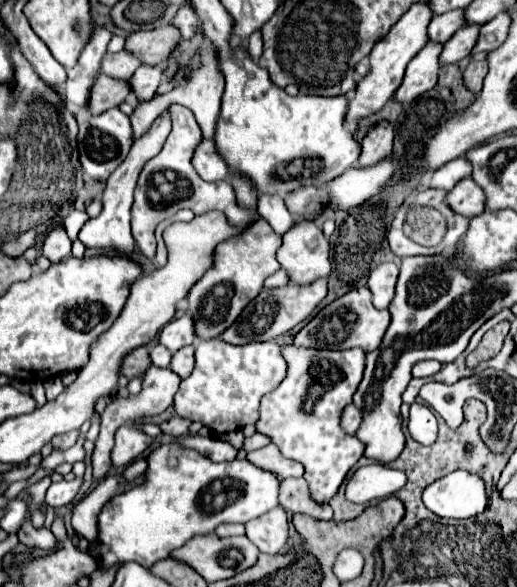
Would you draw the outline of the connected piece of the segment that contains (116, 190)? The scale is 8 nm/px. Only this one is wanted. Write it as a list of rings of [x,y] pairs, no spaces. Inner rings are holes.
[[[166,114],[158,116],[154,120],[154,124],[150,126],[150,130],[138,138],[134,144],[132,144],[132,150],[130,154],[126,156],[126,160],[112,172],[112,176],[108,178],[108,184],[106,184],[106,190],[102,194],[102,200],[104,200],[104,208],[100,212],[100,216],[96,218],[90,218],[78,238],[84,242],[86,248],[108,248],[108,250],[116,250],[120,254],[126,254],[130,256],[134,252],[134,238],[130,234],[130,206],[132,206],[132,192],[136,188],[136,180],[138,180],[138,174],[142,170],[142,166],[146,164],[146,160],[150,160],[152,156],[156,156],[156,152],[160,152],[166,136],[170,132],[170,118]]]

